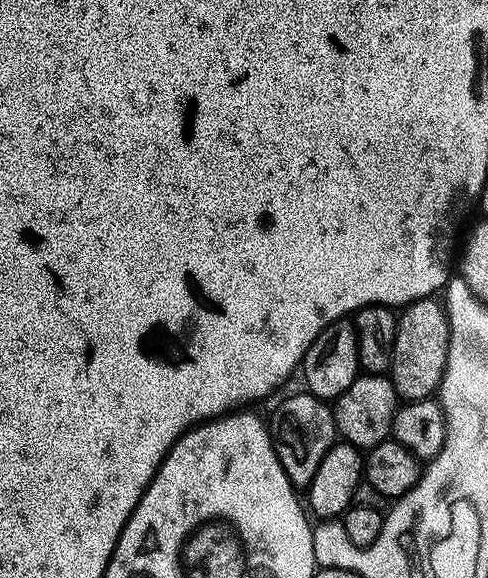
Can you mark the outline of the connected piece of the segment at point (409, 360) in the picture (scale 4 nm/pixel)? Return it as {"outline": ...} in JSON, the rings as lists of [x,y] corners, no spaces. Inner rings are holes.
{"outline":[[[433,298],[411,301],[399,312],[395,320],[393,351],[388,370],[399,400],[427,400],[437,390],[446,366],[449,339],[449,321],[445,310]]]}

